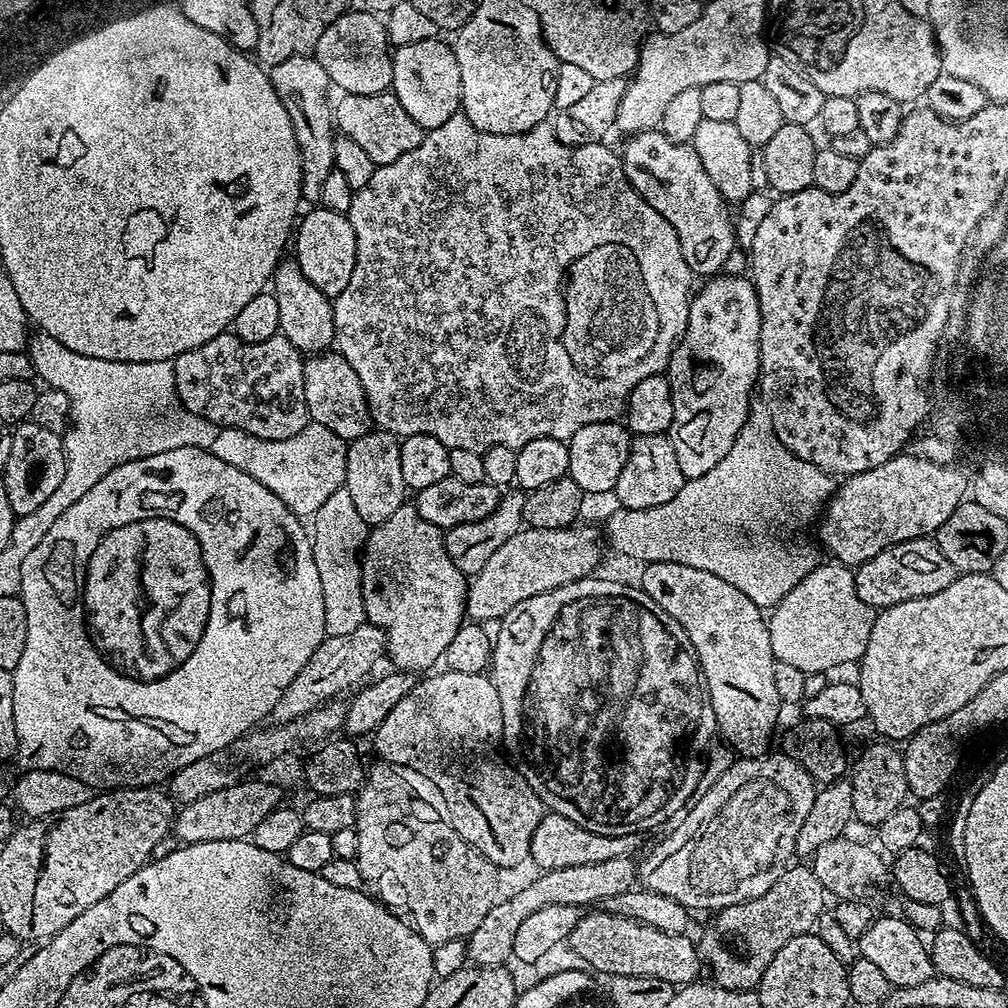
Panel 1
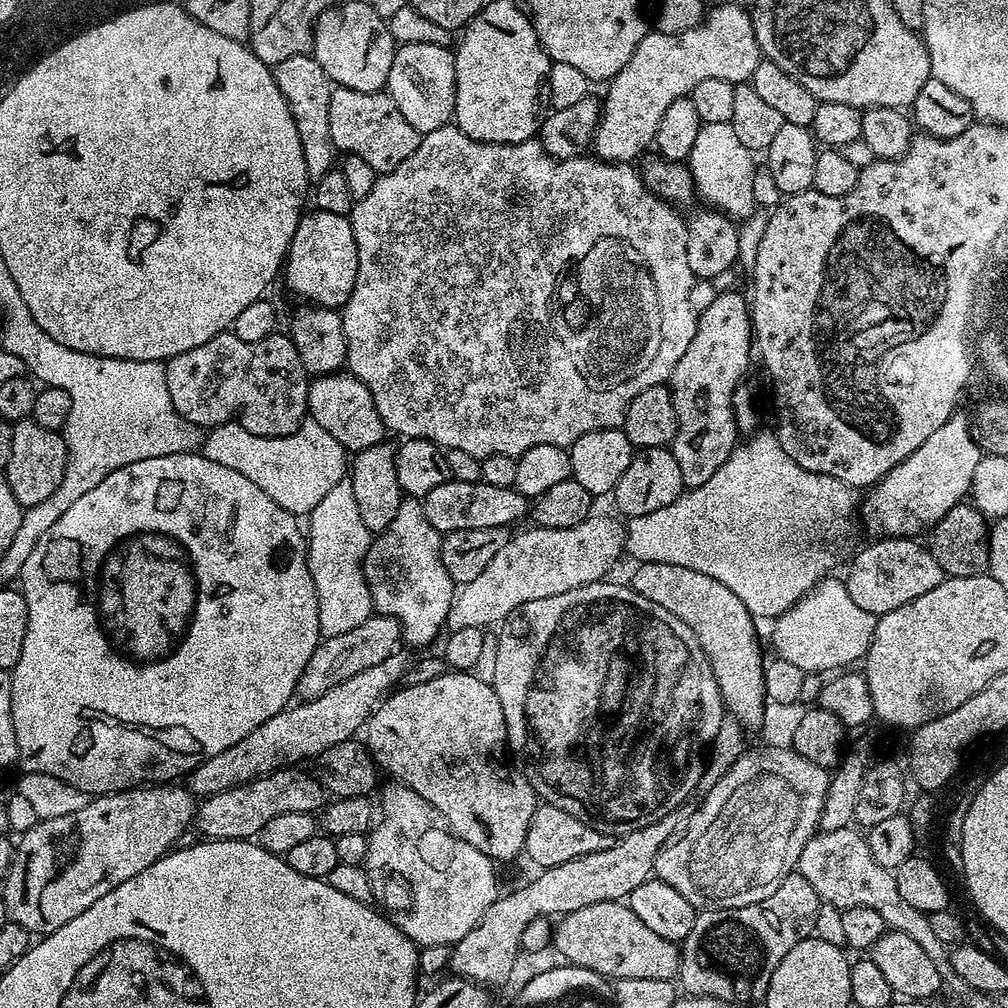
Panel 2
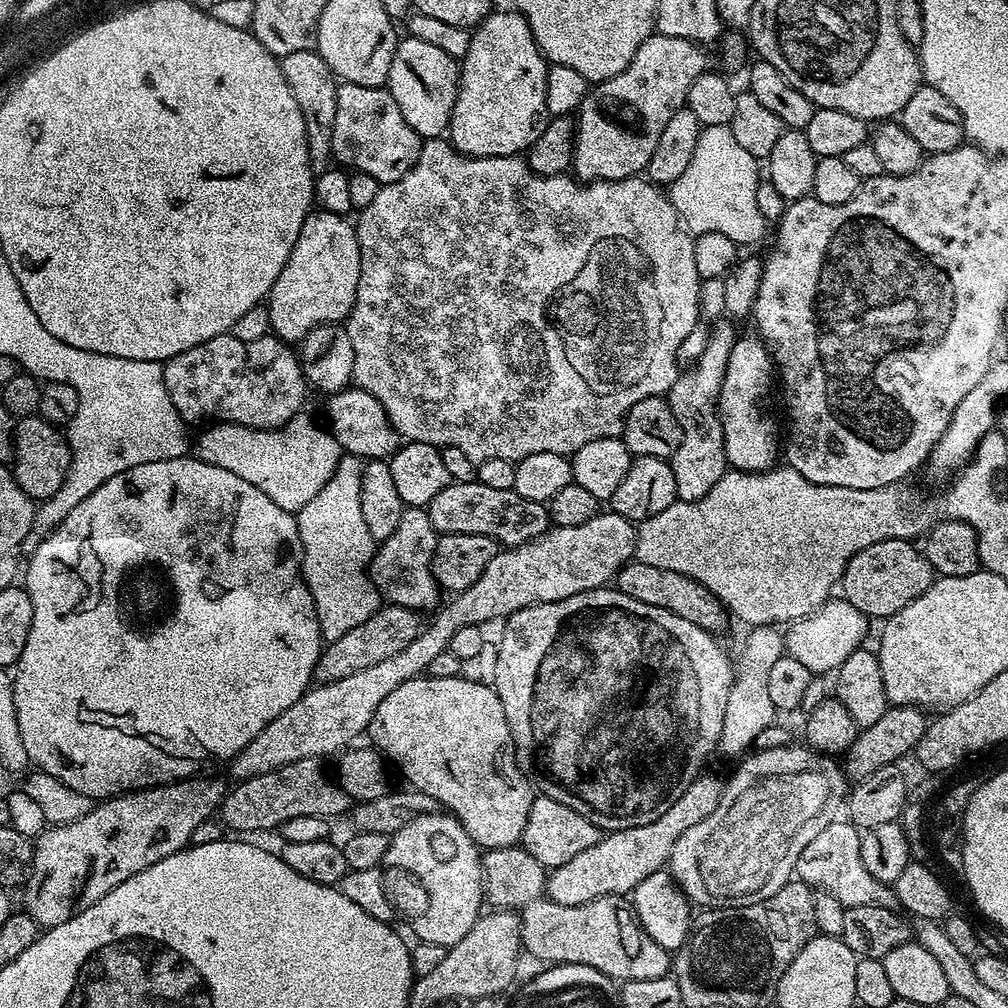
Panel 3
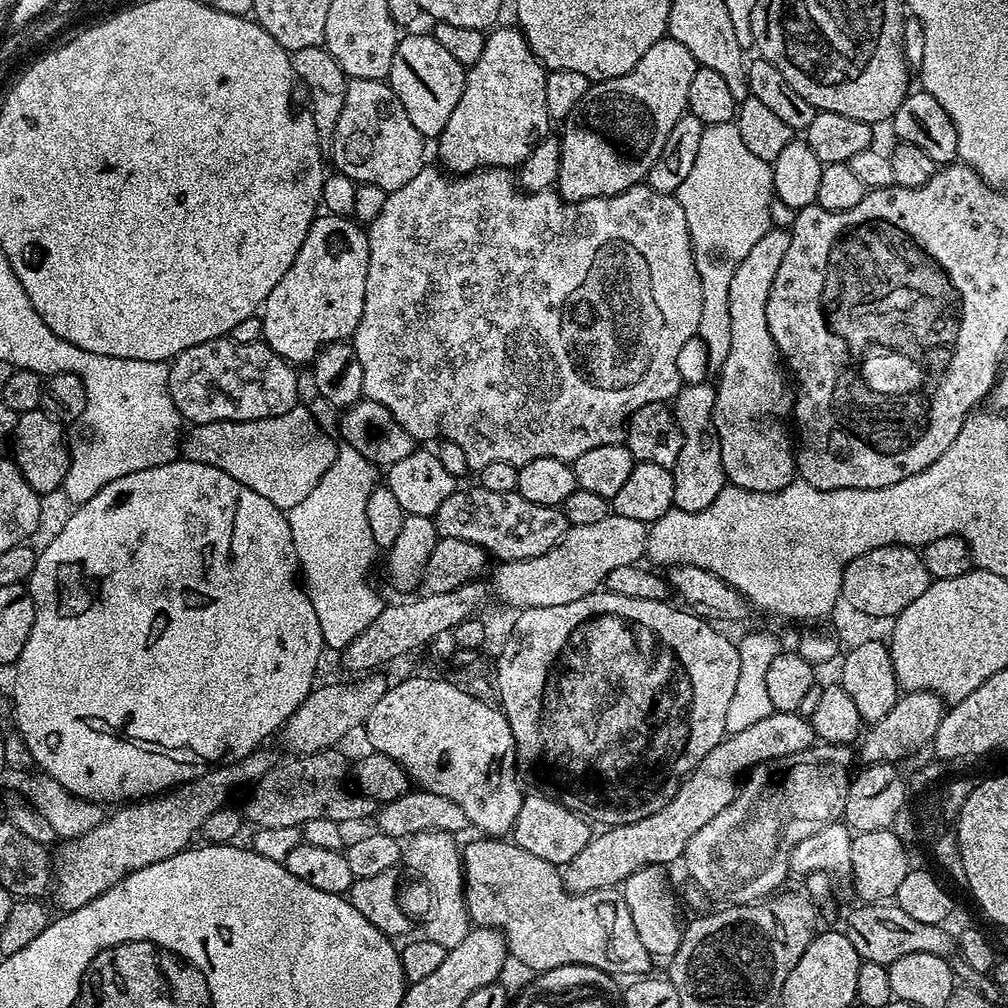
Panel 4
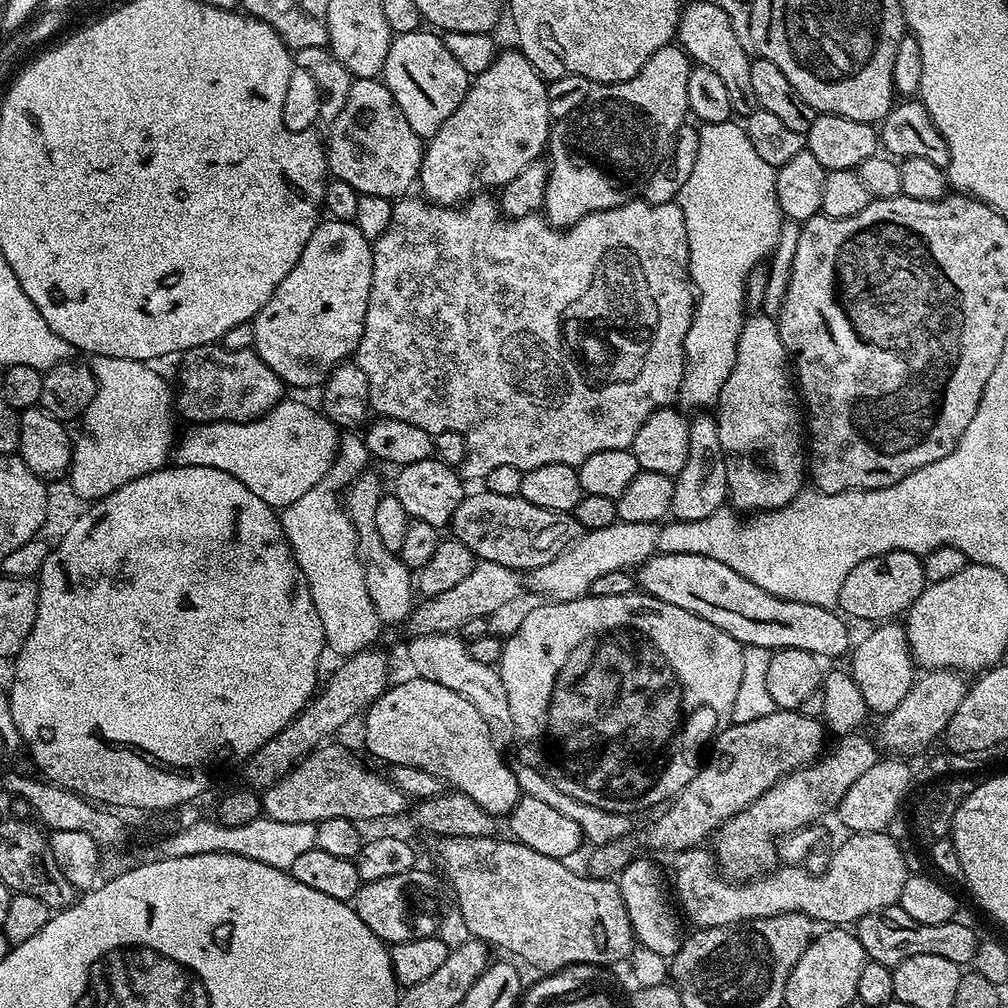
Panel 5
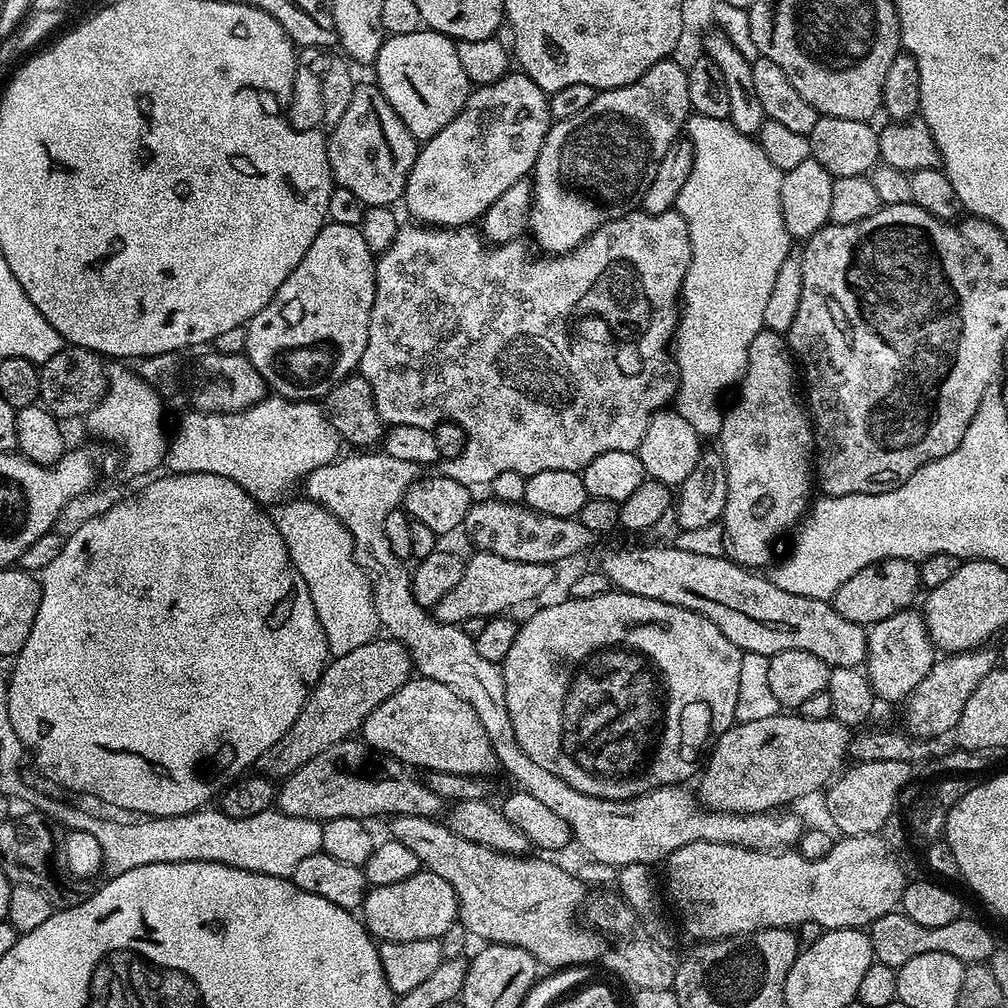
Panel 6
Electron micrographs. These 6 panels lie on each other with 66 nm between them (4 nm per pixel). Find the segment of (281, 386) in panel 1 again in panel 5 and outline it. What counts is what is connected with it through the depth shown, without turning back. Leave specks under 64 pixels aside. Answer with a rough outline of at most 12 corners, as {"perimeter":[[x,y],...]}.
{"perimeter":[[252,348],[179,357],[192,424],[258,420],[286,396]]}

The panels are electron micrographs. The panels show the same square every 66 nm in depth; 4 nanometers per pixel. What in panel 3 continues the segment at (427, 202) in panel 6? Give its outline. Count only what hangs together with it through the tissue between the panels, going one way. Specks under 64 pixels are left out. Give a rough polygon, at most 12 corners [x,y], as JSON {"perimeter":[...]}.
{"perimeter":[[519,11],[471,29],[447,139],[527,153],[550,67]]}

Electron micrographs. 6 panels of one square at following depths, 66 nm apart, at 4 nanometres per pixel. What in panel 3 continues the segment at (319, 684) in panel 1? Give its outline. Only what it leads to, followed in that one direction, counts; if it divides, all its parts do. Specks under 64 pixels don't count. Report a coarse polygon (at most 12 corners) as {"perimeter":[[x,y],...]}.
{"perimeter":[[382,606],[331,641],[314,673],[329,684],[406,650],[421,613]]}

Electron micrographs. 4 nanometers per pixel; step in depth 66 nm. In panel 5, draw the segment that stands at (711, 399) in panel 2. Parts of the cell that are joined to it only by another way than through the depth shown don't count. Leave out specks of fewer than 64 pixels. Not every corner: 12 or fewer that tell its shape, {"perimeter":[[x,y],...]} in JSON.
{"perimeter":[[711,415],[689,423],[671,515],[710,518],[729,499]]}

